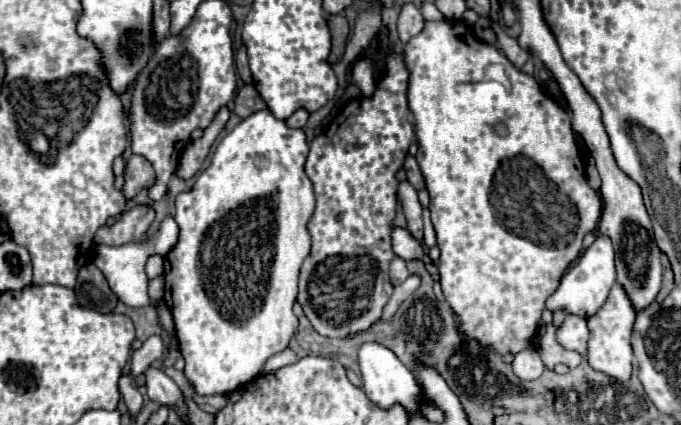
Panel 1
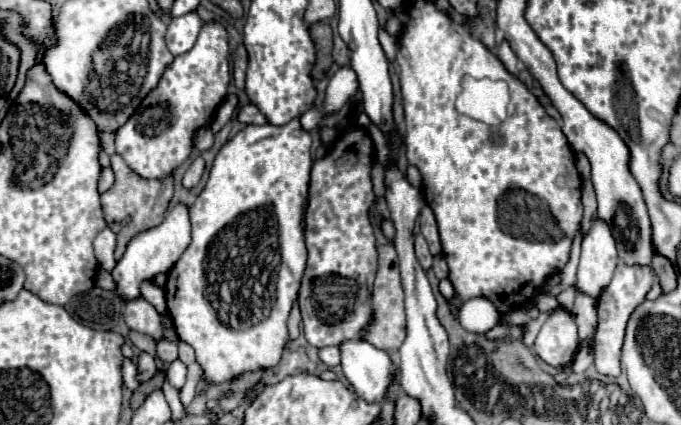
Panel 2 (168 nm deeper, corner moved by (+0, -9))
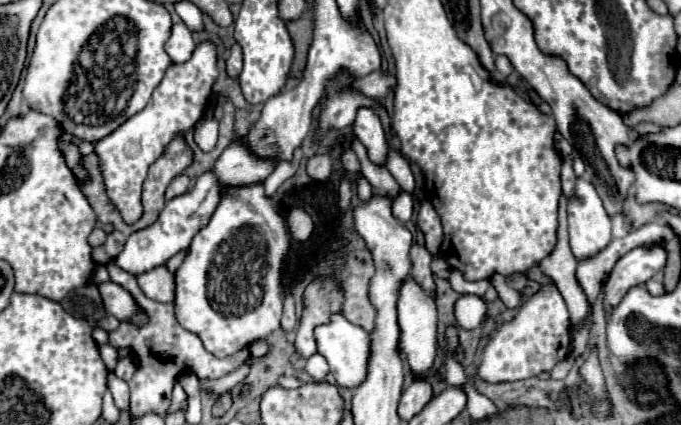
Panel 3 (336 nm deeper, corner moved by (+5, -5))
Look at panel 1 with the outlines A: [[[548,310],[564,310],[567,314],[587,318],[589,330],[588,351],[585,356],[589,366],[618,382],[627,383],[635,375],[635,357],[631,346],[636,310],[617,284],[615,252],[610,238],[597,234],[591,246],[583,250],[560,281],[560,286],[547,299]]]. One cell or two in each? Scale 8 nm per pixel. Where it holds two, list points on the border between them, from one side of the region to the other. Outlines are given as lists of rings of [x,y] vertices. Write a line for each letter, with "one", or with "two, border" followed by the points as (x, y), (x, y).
A: two, border (616, 283), (610, 288), (604, 303), (587, 319)

